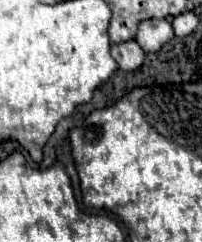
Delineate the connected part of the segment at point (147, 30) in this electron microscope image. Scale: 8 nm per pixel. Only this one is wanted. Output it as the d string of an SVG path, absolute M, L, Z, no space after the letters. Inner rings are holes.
M147 19L147 21L141 21L135 41L145 53L155 53L173 37L175 37L173 27L167 19Z

